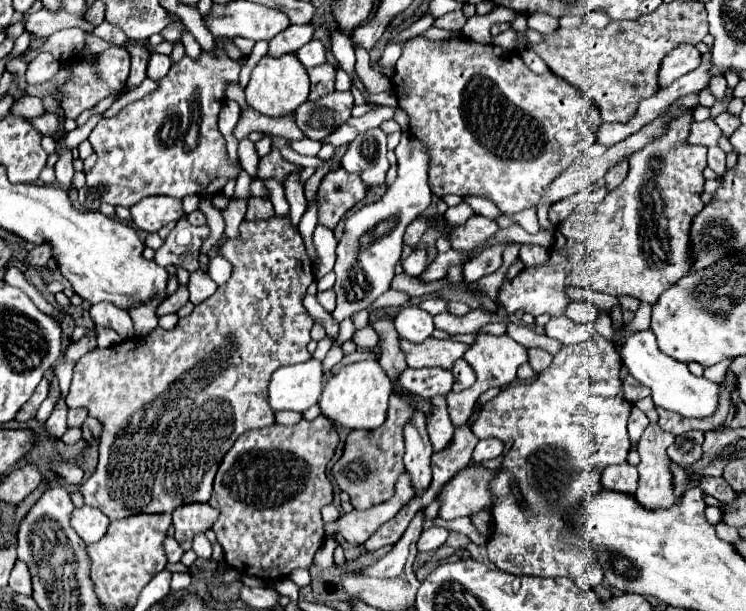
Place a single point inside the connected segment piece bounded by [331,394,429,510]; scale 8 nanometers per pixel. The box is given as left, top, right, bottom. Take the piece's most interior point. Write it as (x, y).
(371, 461)

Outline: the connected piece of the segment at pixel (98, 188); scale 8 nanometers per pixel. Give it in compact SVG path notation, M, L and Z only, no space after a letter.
M215 38L215 50L203 50L195 60L191 56L183 56L179 62L171 64L167 76L157 80L157 88L149 92L145 98L127 104L117 116L99 120L93 128L89 142L95 150L97 164L87 172L87 184L79 190L79 204L87 210L97 210L101 202L109 202L113 206L137 204L141 198L151 194L165 194L173 198L183 198L187 194L219 194L229 176L237 176L239 168L227 160L225 138L217 128L217 114L225 98L225 90L229 84L235 84L239 78L241 66L229 58L225 46L233 42L233 38Z

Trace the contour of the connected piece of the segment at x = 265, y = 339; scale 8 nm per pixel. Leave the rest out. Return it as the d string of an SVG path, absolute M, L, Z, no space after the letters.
M273 216L269 220L259 220L259 222L243 220L239 224L239 238L235 238L235 240L227 238L221 246L217 246L217 256L231 262L231 266L233 266L231 278L227 280L227 284L219 286L213 296L209 296L207 300L197 304L189 316L179 318L179 322L173 330L163 330L157 326L145 340L131 338L131 340L125 340L125 342L105 348L105 350L95 348L95 350L87 352L85 356L81 356L79 362L75 364L75 372L73 372L73 380L71 380L71 388L69 388L69 396L67 396L67 406L69 408L85 406L89 410L89 416L95 416L103 424L97 472L85 484L81 484L79 492L83 494L85 504L101 508L101 512L107 514L111 520L125 518L131 514L143 514L143 512L149 512L149 514L173 512L181 504L207 502L211 496L213 476L215 476L223 456L227 454L227 450L235 444L235 440L247 430L257 430L257 428L265 428L265 426L273 424L275 412L267 404L267 384L269 384L271 374L279 366L307 362L311 358L311 354L307 352L307 344L311 340L309 330L313 326L313 318L305 310L303 298L305 298L307 286L315 280L315 272L313 272L313 260L309 258L309 254L305 250L305 240L299 234L299 230L293 228L291 218L289 216Z

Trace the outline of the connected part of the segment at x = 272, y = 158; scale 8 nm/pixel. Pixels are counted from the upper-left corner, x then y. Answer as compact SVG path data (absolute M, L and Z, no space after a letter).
M271 150L265 158L259 160L257 178L261 178L261 180L265 180L265 178L277 178L279 182L283 182L283 176L289 174L289 172L293 172L293 168L300 172L303 169L299 165L293 166L293 164L289 164L287 160L283 160L277 150Z

